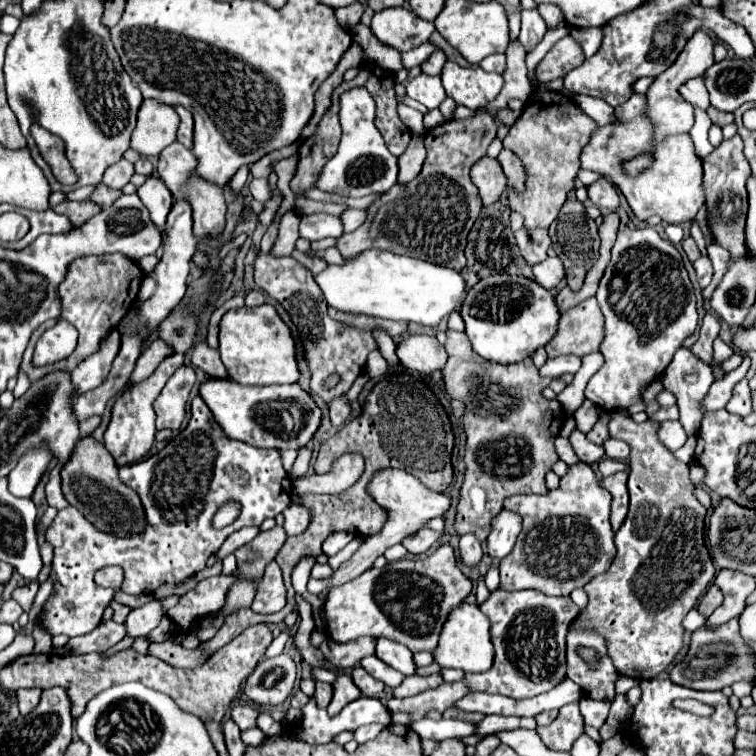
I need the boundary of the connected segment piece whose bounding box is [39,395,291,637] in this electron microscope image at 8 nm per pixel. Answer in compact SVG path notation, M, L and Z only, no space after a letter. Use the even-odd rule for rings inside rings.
M197 395L191 403L191 419L187 427L171 439L159 453L153 457L121 467L119 469L121 481L135 489L137 495L141 497L143 509L145 509L145 531L135 535L135 537L115 537L109 533L103 533L95 529L79 509L69 505L67 509L59 511L55 521L47 529L47 541L55 549L53 557L53 571L51 577L55 581L55 597L51 597L39 617L41 625L51 633L59 635L65 633L69 637L85 635L91 633L95 627L101 625L103 611L105 607L113 601L115 589L101 589L93 583L95 571L99 571L105 565L119 565L125 571L125 579L121 583L121 591L129 595L153 595L161 585L165 583L181 583L195 573L205 569L207 559L223 545L223 541L237 529L243 527L259 527L267 517L279 515L285 507L291 503L291 479L287 471L283 469L281 455L277 449L259 449L247 443L239 443L235 439L227 439L221 431L221 427L211 419L211 411L203 403L203 399ZM235 501L241 505L239 517L223 529L213 527L213 517L215 511L229 503Z

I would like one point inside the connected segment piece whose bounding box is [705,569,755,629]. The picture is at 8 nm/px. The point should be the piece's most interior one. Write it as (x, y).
(736, 587)

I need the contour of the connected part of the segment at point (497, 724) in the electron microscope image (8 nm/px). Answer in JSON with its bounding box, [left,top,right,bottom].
[477,715,537,735]

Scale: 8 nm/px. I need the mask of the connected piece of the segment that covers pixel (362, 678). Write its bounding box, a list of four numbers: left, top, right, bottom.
[351,667,385,697]

